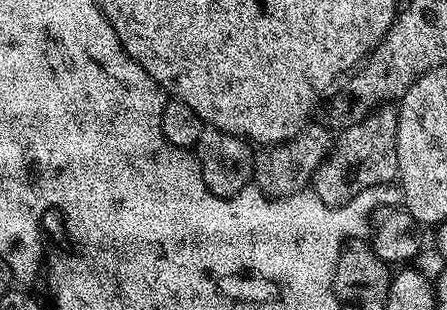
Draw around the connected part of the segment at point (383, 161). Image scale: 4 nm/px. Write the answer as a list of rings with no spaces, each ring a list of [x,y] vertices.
[[[385,104],[376,107],[371,114],[349,130],[343,131],[335,139],[334,147],[329,151],[322,165],[316,169],[316,177],[312,179],[311,189],[323,200],[327,206],[346,206],[358,192],[375,186],[386,186],[397,181],[400,169],[398,168],[398,110],[395,105]]]

